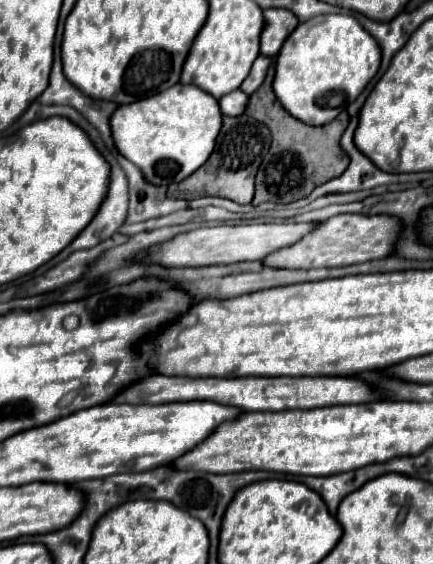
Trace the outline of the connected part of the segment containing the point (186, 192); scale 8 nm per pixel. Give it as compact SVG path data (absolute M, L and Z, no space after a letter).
M248 115L240 117L224 117L218 143L210 159L194 171L188 179L180 183L170 185L170 197L178 199L196 199L202 195L218 195L218 197L228 197L236 203L252 203L254 199L254 175L258 173L258 167L262 163L264 151L270 147L270 129L256 121L250 119Z

